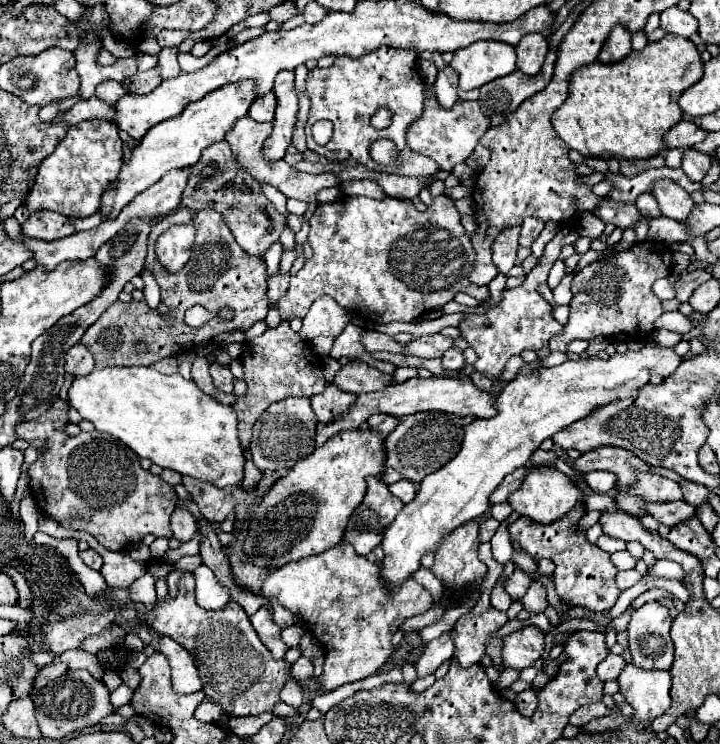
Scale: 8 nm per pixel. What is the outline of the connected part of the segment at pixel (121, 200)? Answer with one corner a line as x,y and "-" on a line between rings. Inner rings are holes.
239,81
233,85
223,85
221,89
215,89
213,93
207,93
203,99
189,103
177,117
167,119
159,123
157,127
151,127
147,135
141,139
137,147
133,147
131,161
121,167
121,173
117,177
115,189
105,189
101,197
101,211
107,219
113,219
119,215
119,211
137,195
161,181
161,177
173,169
185,169
189,165
195,165
201,157
201,151
221,139
233,129
233,125
247,115
251,103
257,99
257,83
255,81

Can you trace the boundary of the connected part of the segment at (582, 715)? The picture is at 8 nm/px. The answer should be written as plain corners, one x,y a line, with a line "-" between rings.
602,702
584,705
569,717
569,723
581,728
591,719
602,717
605,713
607,713
607,707

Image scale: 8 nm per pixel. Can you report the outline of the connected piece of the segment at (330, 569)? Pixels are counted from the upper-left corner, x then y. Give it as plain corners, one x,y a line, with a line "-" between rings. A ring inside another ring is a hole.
347,543
271,571
263,581
261,593
265,597
277,597
289,611
301,613
309,631
325,647
323,675
317,677
323,691
333,691
377,673
395,651
391,637
401,623
413,615
427,613
435,605
431,593
413,577
397,593
387,593
379,579
379,567
357,555

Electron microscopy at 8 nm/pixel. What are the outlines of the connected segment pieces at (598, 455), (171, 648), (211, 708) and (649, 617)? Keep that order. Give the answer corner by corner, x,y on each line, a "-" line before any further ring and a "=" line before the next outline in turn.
599,447
593,449
579,459
575,459
573,467
581,473
587,471
611,471
617,477
615,491
617,493
627,493
637,483
637,471
649,471
649,465
635,457
633,453
617,447
=
161,637
159,649
169,659
175,691
183,693
183,695
199,691
203,681
201,681
201,675
197,673
197,665
195,665
193,657
189,655
189,651
183,649
183,645
173,641
171,637
=
203,701
197,709
195,709
195,717
197,719
201,719
201,721
207,721
207,723
217,723
219,719
221,719
221,711
213,705
213,703
209,703
209,701
=
657,601
633,611
629,621
629,651
633,663
643,669
669,669
673,663
673,641
669,637
671,613

